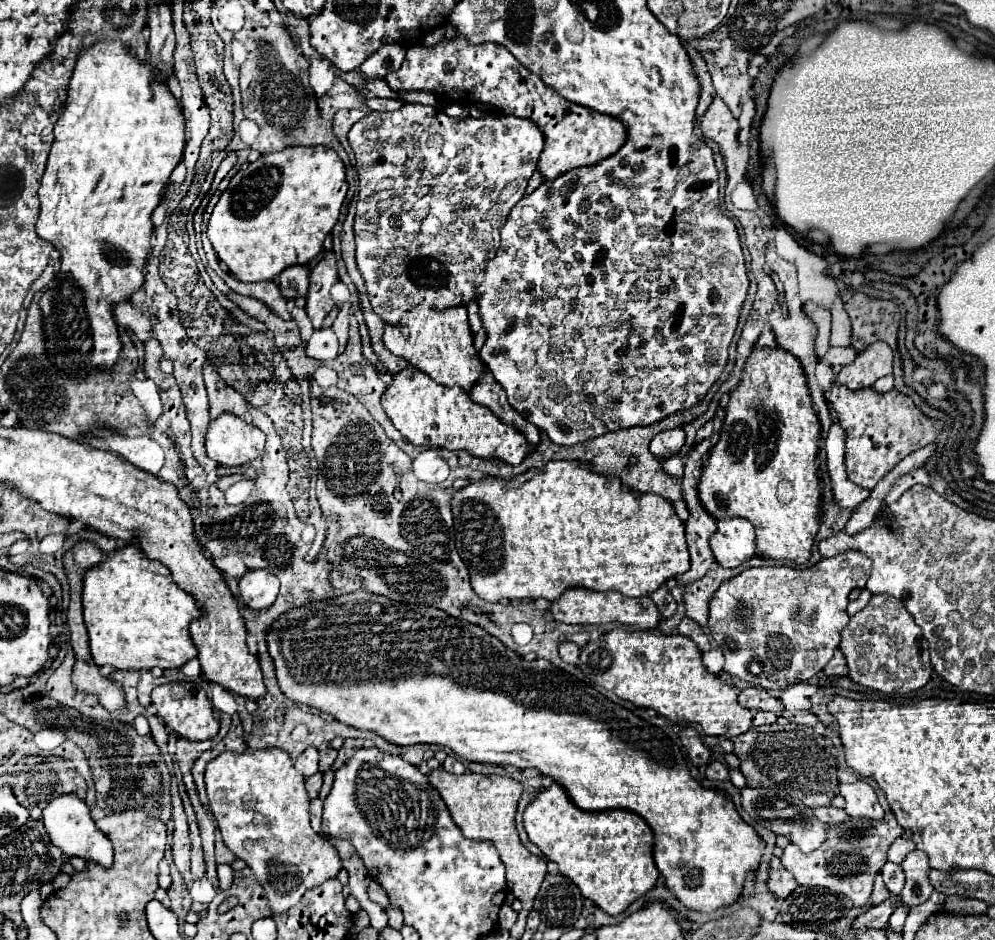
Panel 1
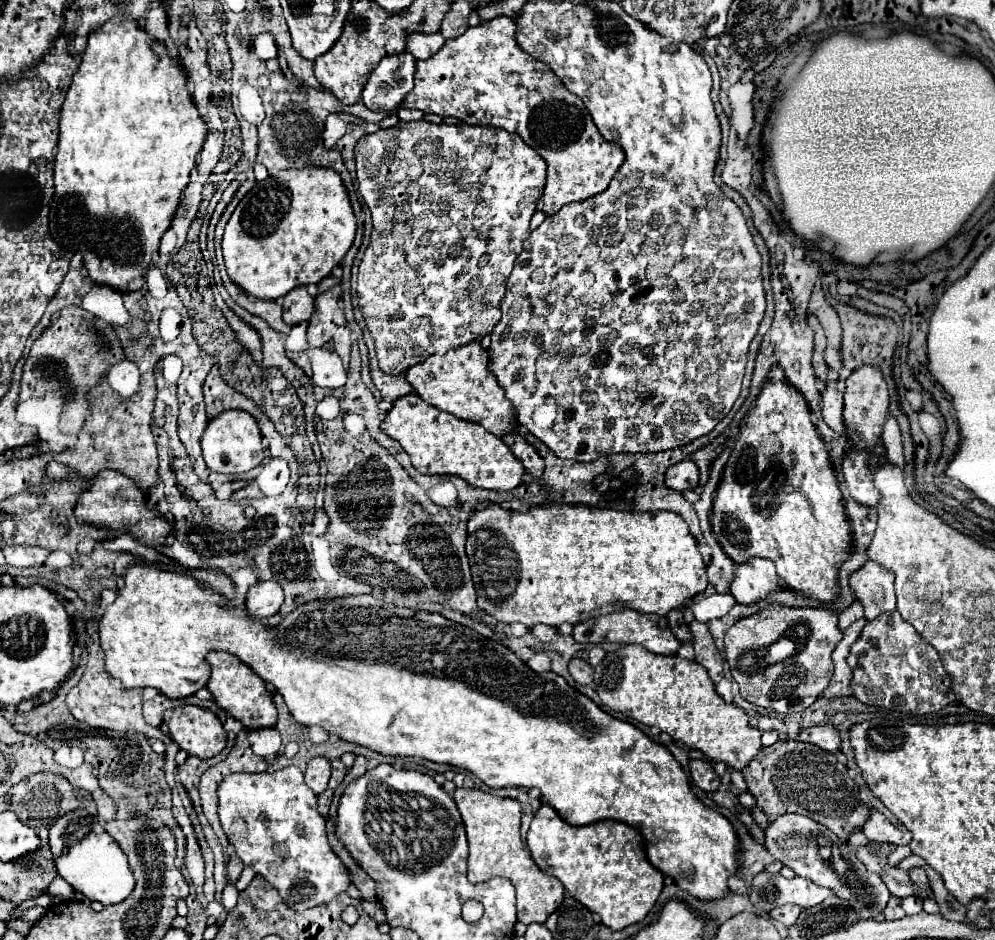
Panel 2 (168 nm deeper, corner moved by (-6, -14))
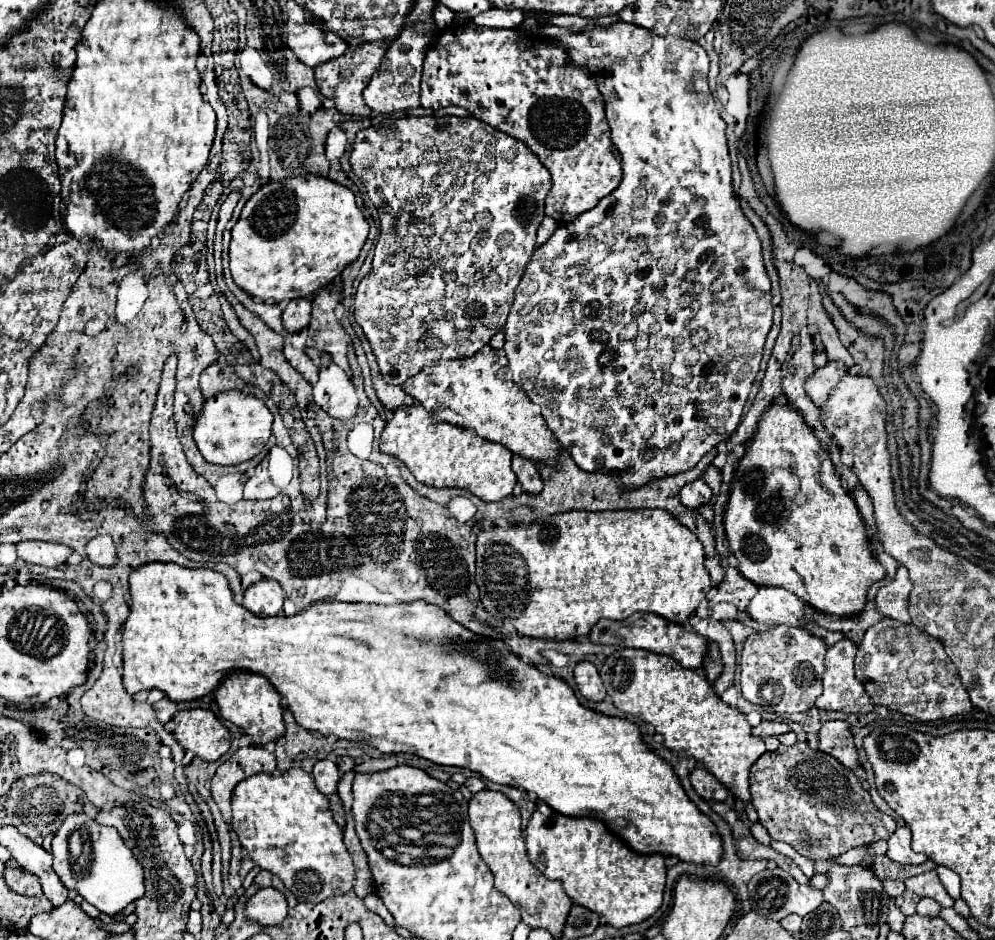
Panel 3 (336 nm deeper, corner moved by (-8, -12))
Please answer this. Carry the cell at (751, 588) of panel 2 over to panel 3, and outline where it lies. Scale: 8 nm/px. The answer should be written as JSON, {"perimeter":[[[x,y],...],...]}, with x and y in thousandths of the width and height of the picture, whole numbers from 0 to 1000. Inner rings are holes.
{"perimeter":[[[765,623],[759,636],[753,640],[751,651],[765,664],[805,666],[803,660],[809,653],[809,643],[785,623]]]}

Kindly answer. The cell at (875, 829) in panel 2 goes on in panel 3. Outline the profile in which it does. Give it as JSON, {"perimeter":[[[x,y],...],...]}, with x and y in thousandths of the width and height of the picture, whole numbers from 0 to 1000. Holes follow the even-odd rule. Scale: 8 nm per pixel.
{"perimeter":[[[904,879],[895,891],[891,894],[891,913],[904,917],[904,919],[928,919],[932,915],[930,909],[922,909],[916,902],[916,883],[912,879]]]}

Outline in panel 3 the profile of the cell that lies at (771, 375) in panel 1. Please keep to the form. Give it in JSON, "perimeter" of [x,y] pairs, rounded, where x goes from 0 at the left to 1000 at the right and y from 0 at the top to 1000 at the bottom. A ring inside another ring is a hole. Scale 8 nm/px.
{"perimeter":[[[777,428],[765,440],[759,464],[753,468],[751,481],[739,500],[727,562],[733,583],[743,596],[741,604],[751,617],[761,623],[789,623],[809,643],[839,655],[865,651],[871,638],[871,626],[889,611],[889,604],[877,591],[859,532],[839,504],[833,481],[827,479],[817,457],[809,453],[805,440],[793,430]]]}

